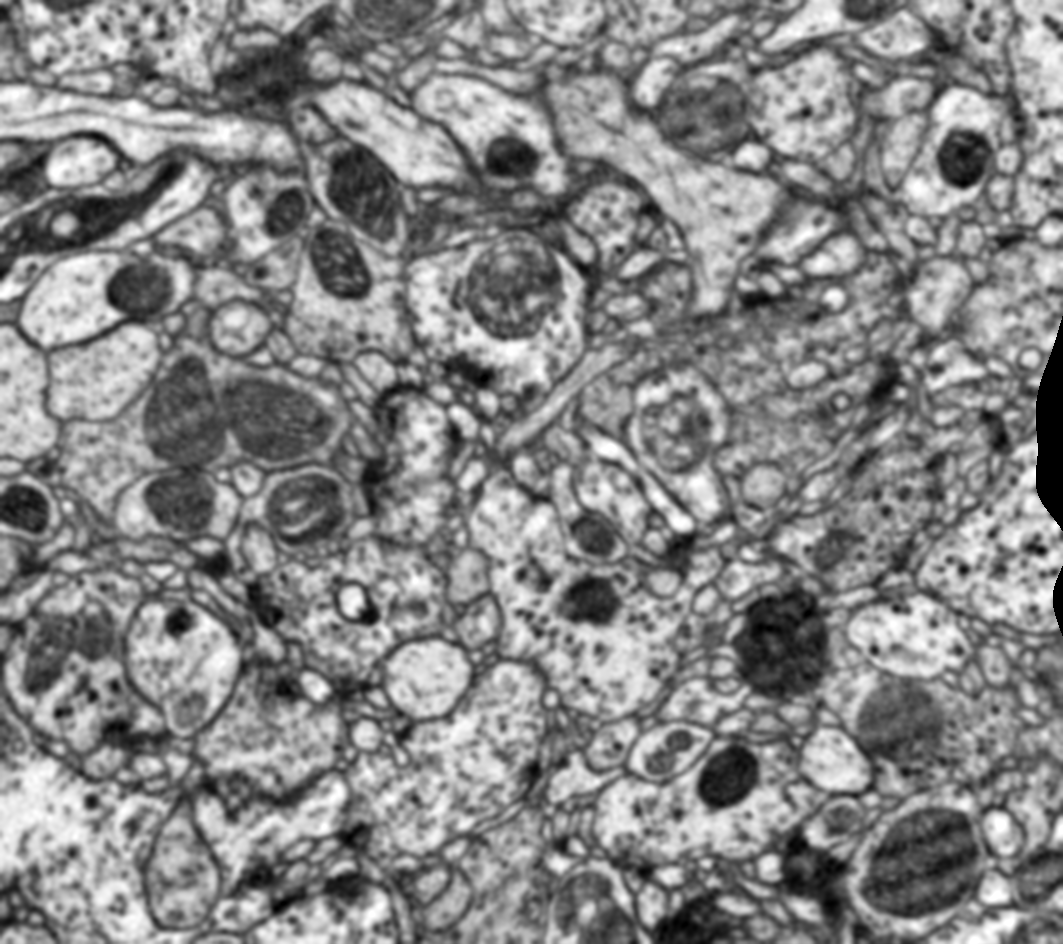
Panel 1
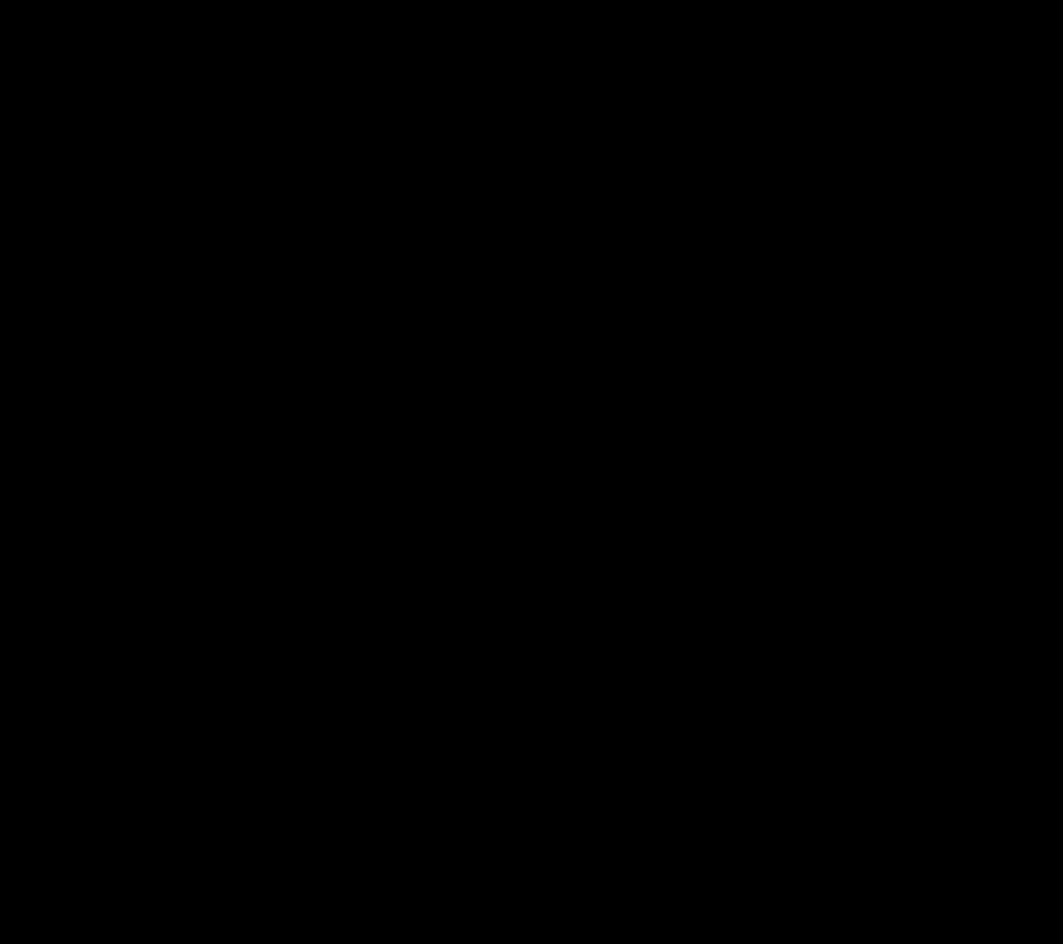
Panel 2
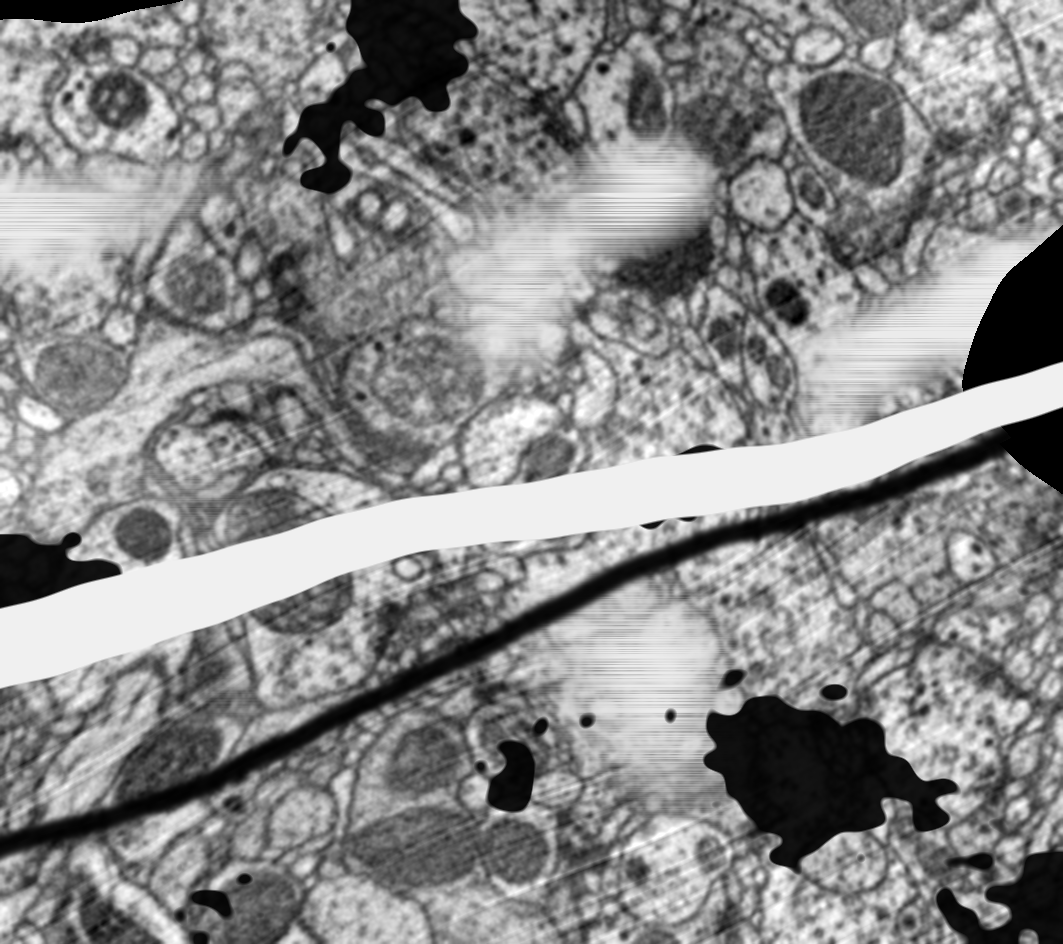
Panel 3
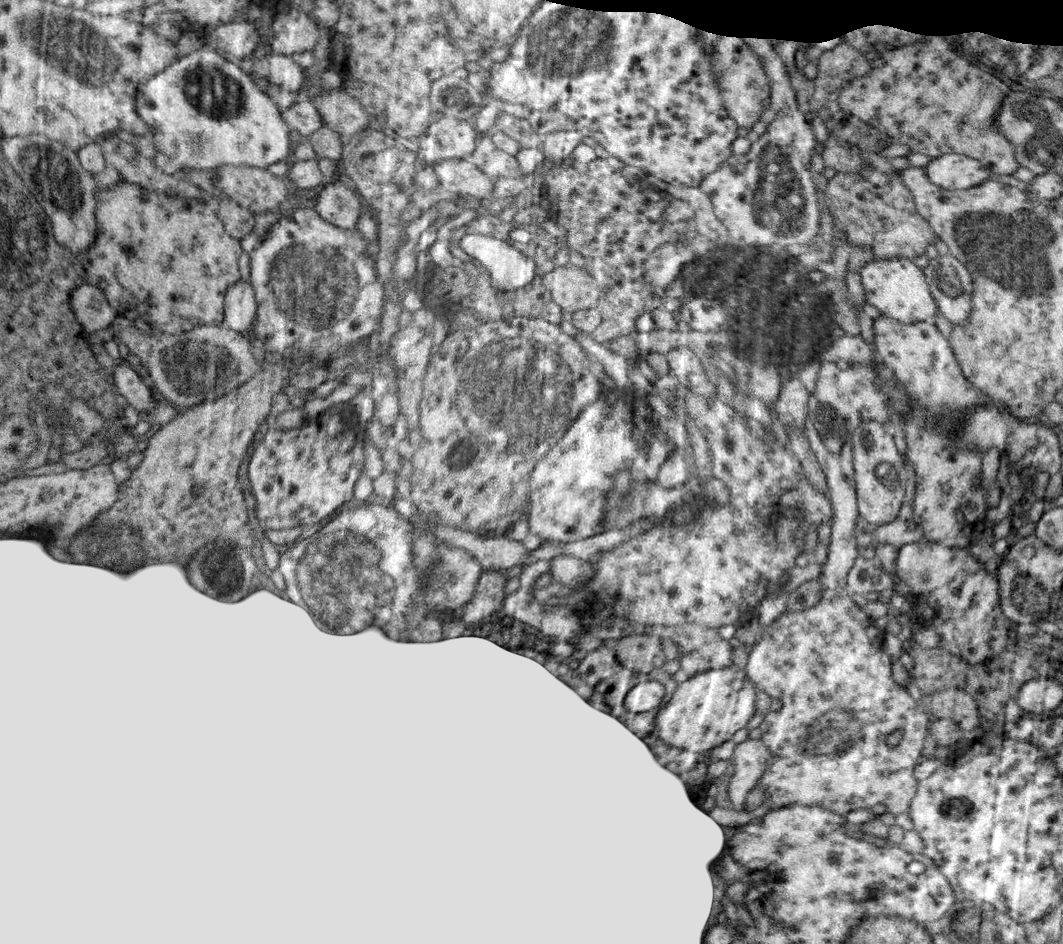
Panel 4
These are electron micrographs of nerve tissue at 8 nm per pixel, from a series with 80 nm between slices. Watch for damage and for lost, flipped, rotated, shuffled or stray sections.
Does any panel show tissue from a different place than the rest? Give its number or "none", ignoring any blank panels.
none

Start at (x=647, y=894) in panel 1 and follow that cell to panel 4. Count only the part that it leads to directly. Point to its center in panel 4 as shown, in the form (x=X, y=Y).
(x=1062, y=528)

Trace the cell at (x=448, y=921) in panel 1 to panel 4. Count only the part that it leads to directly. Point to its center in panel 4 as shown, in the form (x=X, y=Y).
(x=953, y=705)

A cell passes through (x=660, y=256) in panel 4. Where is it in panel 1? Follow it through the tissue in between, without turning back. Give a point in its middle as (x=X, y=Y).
(x=738, y=578)

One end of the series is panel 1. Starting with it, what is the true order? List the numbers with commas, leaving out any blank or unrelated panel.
1, 3, 4

